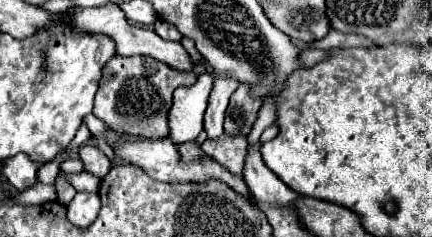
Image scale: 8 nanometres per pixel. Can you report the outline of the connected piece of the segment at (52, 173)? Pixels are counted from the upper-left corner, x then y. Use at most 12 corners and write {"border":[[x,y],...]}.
{"border":[[57,162],[39,168],[39,182],[55,184],[59,174]]}

